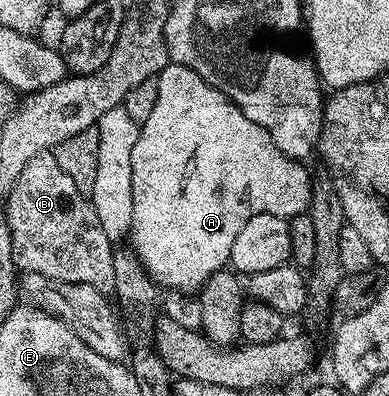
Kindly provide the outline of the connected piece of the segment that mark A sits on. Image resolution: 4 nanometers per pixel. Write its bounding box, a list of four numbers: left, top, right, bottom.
[129,64,313,292]

